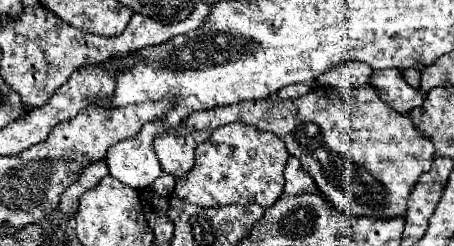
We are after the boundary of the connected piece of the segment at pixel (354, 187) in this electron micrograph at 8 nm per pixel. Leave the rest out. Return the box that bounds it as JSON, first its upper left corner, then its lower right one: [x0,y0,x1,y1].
[154,82,434,218]

